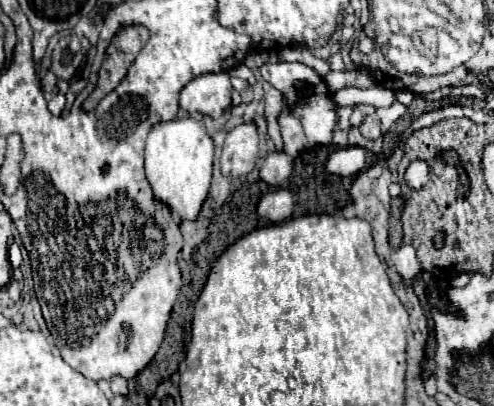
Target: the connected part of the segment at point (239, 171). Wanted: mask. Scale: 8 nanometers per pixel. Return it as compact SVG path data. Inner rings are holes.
M239 124L229 130L223 154L221 154L221 174L229 178L245 178L257 164L259 158L259 138L255 124Z

